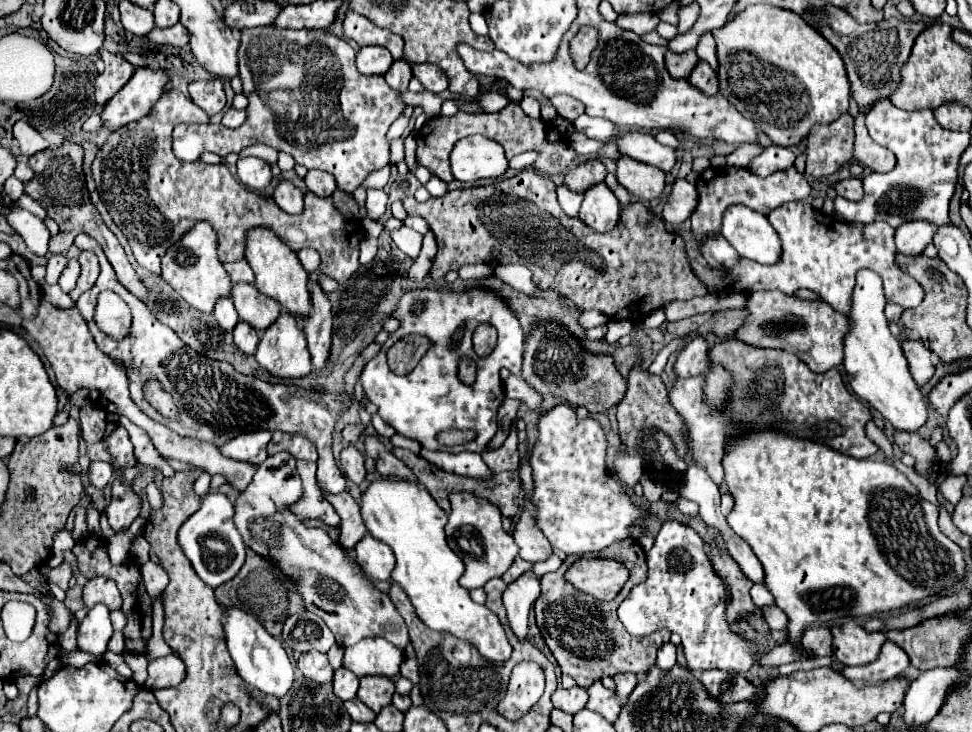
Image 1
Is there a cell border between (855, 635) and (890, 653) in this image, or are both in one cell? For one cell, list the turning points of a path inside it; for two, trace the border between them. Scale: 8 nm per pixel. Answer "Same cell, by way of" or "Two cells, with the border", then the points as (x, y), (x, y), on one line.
Two cells, with the border (844, 666), (864, 666), (875, 662), (879, 657), (883, 644), (888, 639)

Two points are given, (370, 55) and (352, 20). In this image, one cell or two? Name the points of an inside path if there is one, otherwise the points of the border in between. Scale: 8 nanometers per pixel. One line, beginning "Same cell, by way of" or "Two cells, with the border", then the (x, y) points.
Two cells, with the border (361, 48), (364, 48), (365, 46), (374, 45), (382, 46), (383, 48), (387, 48), (387, 50), (391, 52), (394, 60)

